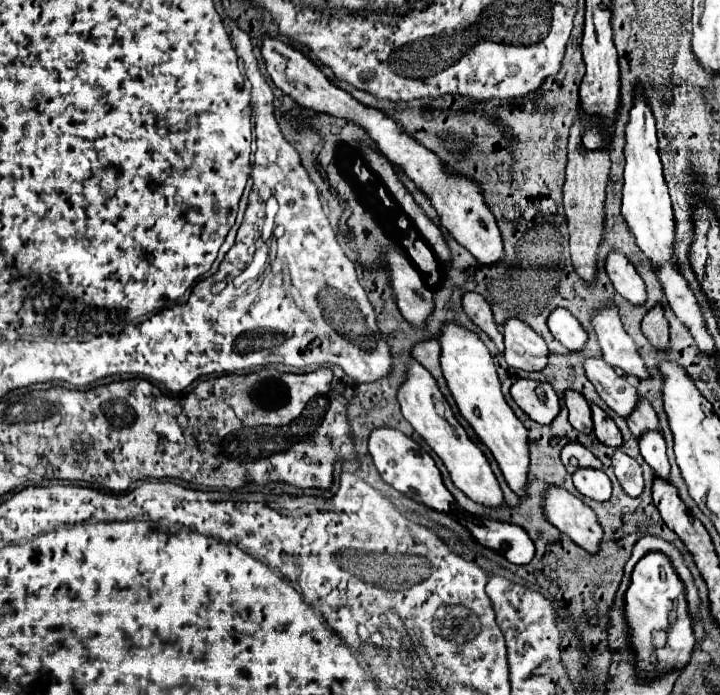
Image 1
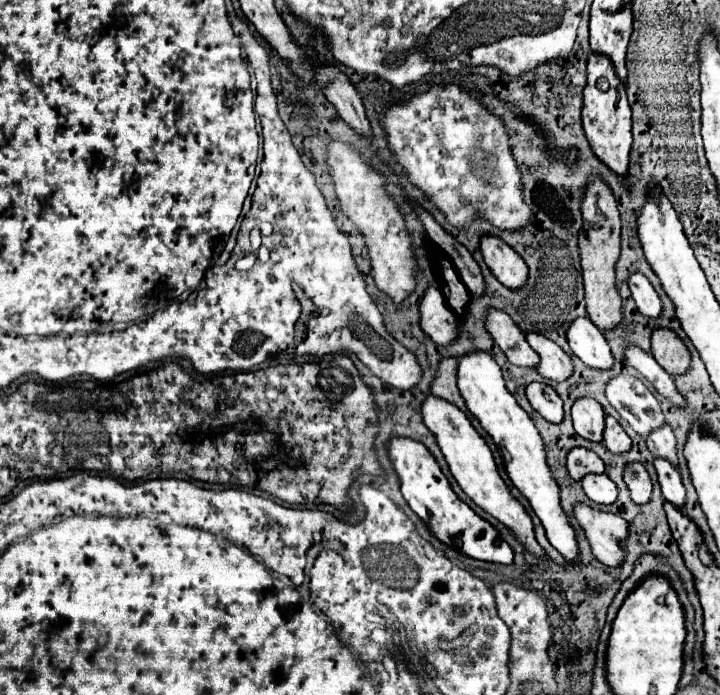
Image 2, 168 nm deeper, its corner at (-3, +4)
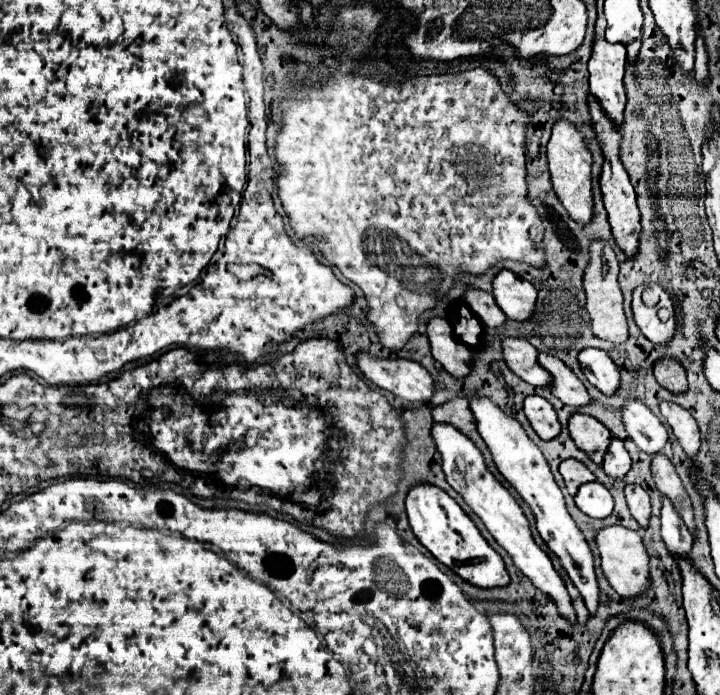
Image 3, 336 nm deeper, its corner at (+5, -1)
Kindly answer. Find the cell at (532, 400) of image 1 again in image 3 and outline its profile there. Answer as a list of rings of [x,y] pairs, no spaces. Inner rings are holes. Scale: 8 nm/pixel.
[[[538,394],[526,396],[524,414],[542,440],[552,440],[556,436],[556,432],[560,432],[560,422],[556,418],[556,412],[546,398],[542,398]]]

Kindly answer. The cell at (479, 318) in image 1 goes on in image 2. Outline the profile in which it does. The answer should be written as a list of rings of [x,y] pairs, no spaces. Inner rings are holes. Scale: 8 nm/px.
[[[492,309],[488,313],[486,327],[488,327],[496,345],[504,351],[504,355],[508,357],[510,363],[520,365],[520,367],[532,367],[532,369],[536,367],[540,357],[528,345],[526,333],[510,319],[510,315],[506,315],[504,311],[494,311]]]

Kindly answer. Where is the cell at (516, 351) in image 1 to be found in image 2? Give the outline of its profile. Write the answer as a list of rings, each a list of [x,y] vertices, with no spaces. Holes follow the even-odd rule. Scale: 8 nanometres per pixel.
[[[526,333],[526,339],[530,347],[540,355],[540,365],[536,371],[542,377],[552,381],[566,381],[568,375],[572,375],[572,359],[562,347],[538,333]]]

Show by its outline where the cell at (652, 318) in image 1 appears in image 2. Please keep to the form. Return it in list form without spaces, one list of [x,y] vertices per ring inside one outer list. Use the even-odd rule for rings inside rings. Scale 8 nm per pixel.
[[[656,329],[652,333],[652,355],[670,375],[684,375],[690,367],[688,347],[668,329]]]

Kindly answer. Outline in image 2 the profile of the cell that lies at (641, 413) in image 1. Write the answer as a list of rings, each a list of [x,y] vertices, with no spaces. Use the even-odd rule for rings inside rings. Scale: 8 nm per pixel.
[[[664,425],[660,429],[656,429],[654,433],[650,433],[646,437],[648,449],[654,457],[662,457],[668,459],[670,463],[674,463],[674,467],[678,467],[678,457],[676,457],[676,437],[670,429],[670,425]]]

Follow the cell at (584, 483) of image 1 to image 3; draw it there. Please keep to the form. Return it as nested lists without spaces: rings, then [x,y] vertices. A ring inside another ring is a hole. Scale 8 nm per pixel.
[[[600,482],[582,484],[578,488],[578,494],[574,496],[574,502],[584,514],[592,518],[606,518],[612,514],[612,508],[614,508],[612,494]]]

